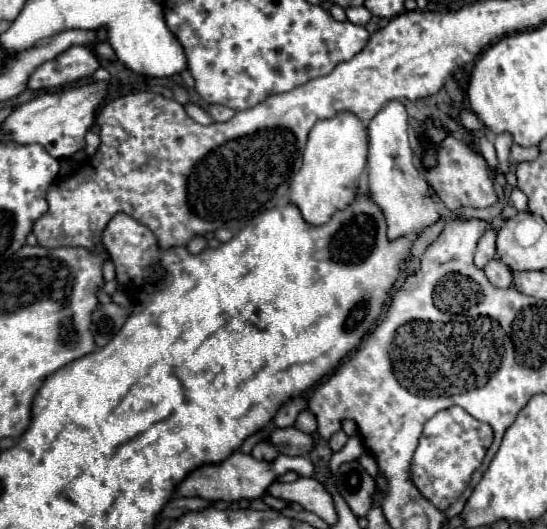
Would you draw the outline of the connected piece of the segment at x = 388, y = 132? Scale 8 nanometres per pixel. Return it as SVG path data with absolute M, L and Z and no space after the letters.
M400 100L388 102L368 124L368 196L386 218L390 240L410 234L416 236L440 220L440 204L416 166L408 164L402 170L392 170L392 160L396 160L396 156L412 156L408 128L410 120Z

